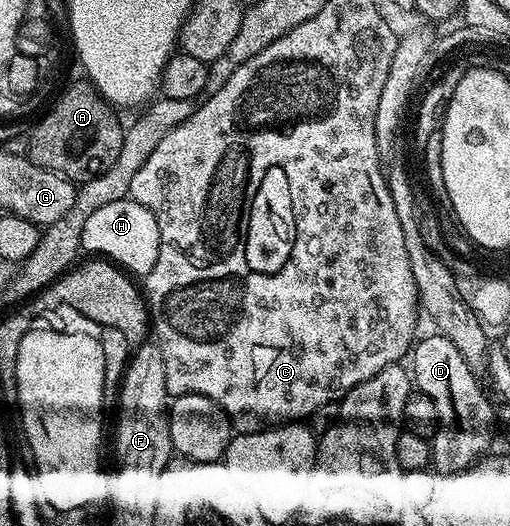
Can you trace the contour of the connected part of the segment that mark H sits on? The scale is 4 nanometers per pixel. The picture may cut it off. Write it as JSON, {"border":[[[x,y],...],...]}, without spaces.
{"border":[[[131,199],[106,203],[106,207],[98,207],[90,219],[86,219],[86,227],[82,227],[82,246],[89,254],[99,255],[120,266],[129,274],[147,275],[158,259],[160,232],[154,215],[142,203]]]}

